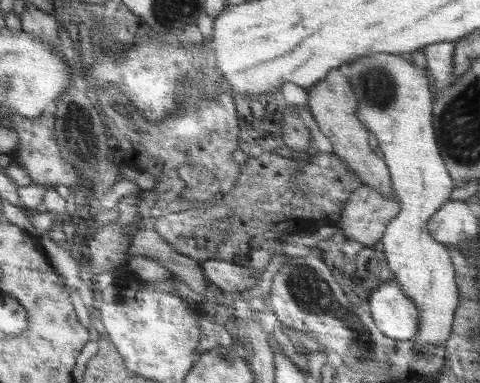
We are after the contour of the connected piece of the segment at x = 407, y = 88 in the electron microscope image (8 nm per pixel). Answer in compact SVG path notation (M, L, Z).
M389 53L363 56L359 60L345 63L349 70L349 84L361 106L356 116L377 138L379 148L383 151L385 164L390 172L392 188L400 200L401 210L386 226L382 236L384 255L388 267L410 299L418 308L418 331L413 335L413 347L426 352L431 346L445 345L452 331L454 314L459 306L459 291L455 283L455 269L444 244L437 242L427 230L427 223L449 199L454 185L450 171L441 158L435 131L432 125L432 108L434 96L429 91L429 80L426 70L415 65L409 57Z

